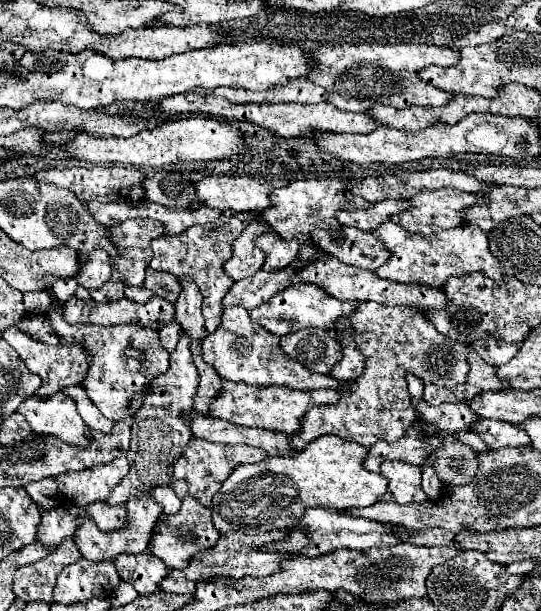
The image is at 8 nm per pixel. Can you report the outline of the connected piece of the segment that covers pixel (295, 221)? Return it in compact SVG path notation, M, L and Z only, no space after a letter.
M305 179L305 181L291 181L287 187L281 187L281 189L275 189L271 195L269 195L269 199L271 199L271 207L267 207L267 209L263 209L261 211L261 217L279 233L279 235L283 235L285 239L299 239L299 243L311 243L311 239L307 239L307 235L315 229L315 227L321 227L321 229L333 229L333 231L337 231L341 225L335 221L335 213L337 211L341 211L341 209L345 209L345 211L355 211L355 209L365 209L367 205L371 205L371 203L367 203L367 201L363 201L361 197L355 197L355 195L351 195L351 193L347 193L345 191L345 185L347 185L347 181L341 181L341 179Z

